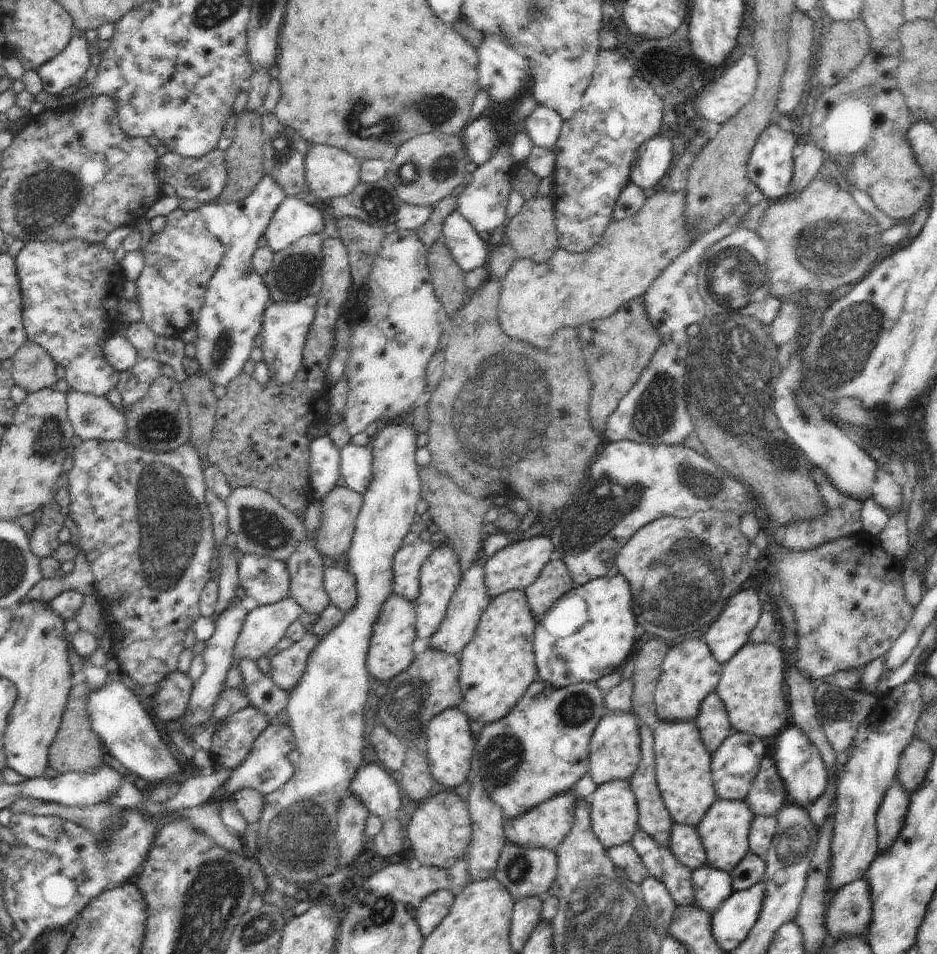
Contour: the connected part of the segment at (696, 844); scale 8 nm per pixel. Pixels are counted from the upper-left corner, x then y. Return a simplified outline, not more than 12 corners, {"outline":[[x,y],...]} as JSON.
{"outline":[[674,823],[668,848],[676,860],[698,870],[706,851],[694,826]]}

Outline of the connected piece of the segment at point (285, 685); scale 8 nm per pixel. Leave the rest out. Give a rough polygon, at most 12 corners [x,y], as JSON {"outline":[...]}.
{"outline":[[307,631],[271,658],[268,675],[286,692],[296,688],[322,636]]}

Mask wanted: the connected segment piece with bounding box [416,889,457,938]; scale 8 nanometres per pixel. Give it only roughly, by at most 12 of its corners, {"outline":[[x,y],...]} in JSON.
{"outline":[[457,891],[422,900],[416,920],[424,938],[450,912]]}

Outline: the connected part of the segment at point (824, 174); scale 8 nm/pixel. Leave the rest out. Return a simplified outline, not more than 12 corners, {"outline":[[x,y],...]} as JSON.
{"outline":[[820,170],[772,202],[766,297],[855,285],[884,229]]}

